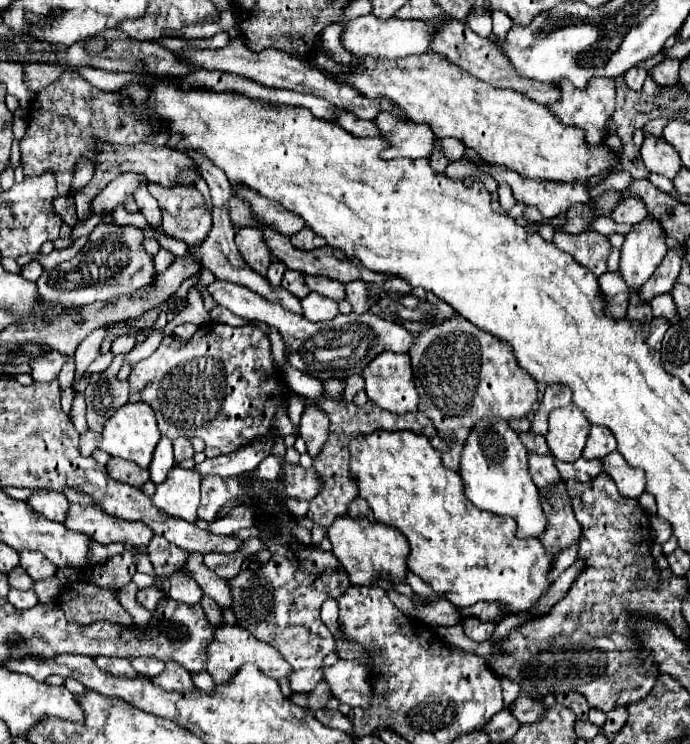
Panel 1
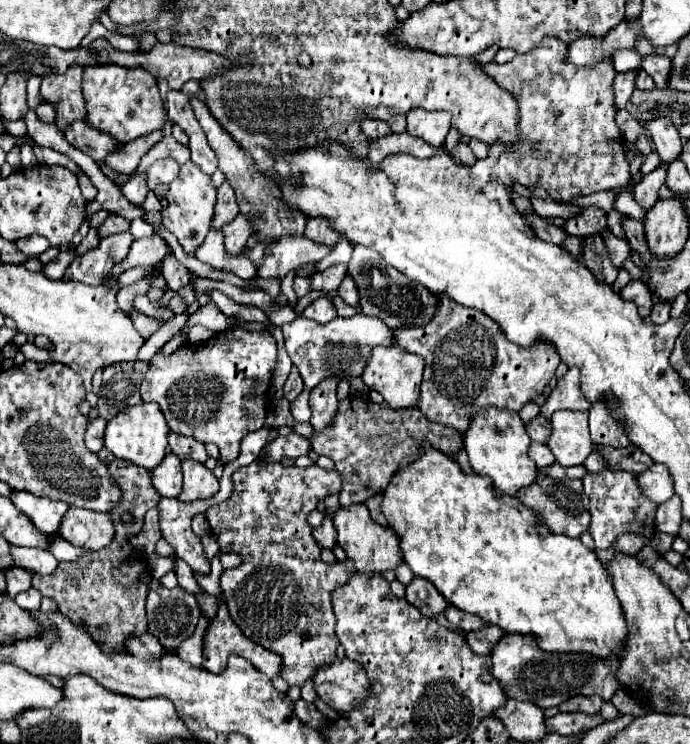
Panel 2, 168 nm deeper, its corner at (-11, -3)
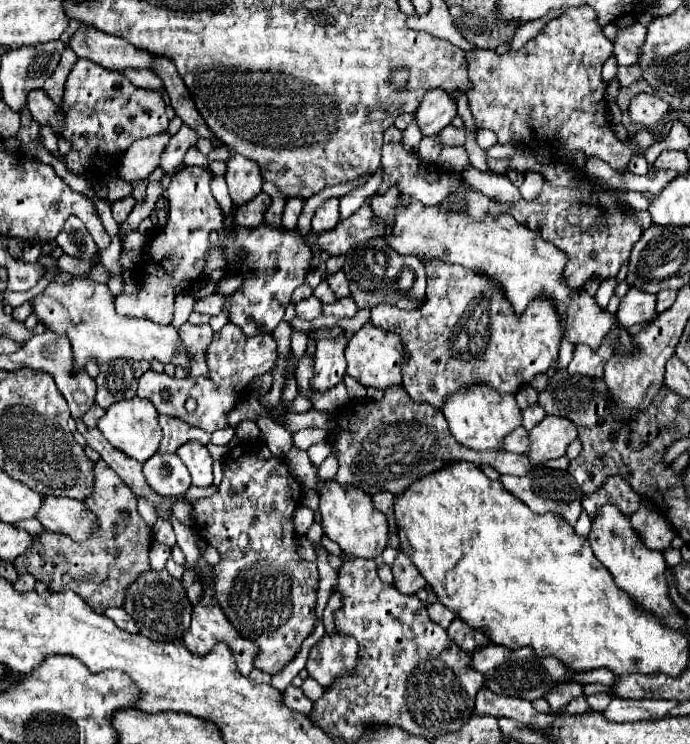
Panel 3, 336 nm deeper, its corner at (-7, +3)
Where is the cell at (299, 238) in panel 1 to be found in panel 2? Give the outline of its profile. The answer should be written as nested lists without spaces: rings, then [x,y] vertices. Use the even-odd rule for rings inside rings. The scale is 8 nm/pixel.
[[[310,218],[306,224],[306,236],[316,242],[316,244],[324,244],[328,248],[336,246],[338,242],[338,234],[332,234],[332,230],[328,230],[328,226],[324,226],[324,222],[318,222],[320,218]]]

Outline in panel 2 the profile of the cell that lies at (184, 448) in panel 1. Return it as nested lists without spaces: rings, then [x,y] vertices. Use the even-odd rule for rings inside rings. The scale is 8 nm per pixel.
[[[168,434],[168,444],[170,450],[180,458],[180,460],[194,460],[194,462],[206,462],[206,450],[204,444],[196,442],[194,438],[184,438],[180,434]]]

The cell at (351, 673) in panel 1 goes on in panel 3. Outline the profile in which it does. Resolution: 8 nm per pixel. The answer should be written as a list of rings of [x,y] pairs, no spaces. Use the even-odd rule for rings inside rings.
[[[342,632],[324,634],[310,650],[306,670],[322,686],[328,688],[334,680],[348,676],[356,668],[358,644],[352,636]]]

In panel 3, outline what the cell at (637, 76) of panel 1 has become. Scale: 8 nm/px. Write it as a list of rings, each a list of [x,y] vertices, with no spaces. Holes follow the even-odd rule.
[[[634,64],[632,66],[618,66],[616,80],[620,86],[630,86],[632,82],[640,80],[640,68],[636,68]]]

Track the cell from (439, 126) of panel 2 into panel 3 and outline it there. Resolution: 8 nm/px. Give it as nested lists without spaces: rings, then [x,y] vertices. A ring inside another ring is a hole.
[[[442,88],[428,90],[416,112],[416,120],[424,136],[438,134],[454,120],[454,116],[456,116],[456,102]]]

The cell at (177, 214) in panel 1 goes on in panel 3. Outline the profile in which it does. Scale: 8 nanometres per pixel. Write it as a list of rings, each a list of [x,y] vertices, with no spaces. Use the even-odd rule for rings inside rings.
[[[232,154],[232,158],[228,160],[228,170],[224,178],[228,182],[230,196],[238,206],[246,204],[256,194],[262,192],[264,178],[260,172],[260,164],[240,154]]]

